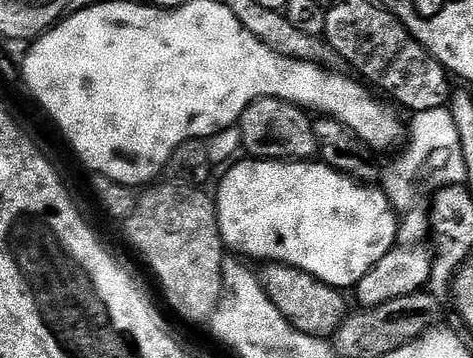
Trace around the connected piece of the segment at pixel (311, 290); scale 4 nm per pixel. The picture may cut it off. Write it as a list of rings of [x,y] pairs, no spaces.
[[[272,263],[265,273],[260,273],[261,285],[265,287],[267,298],[283,314],[283,318],[295,330],[305,335],[313,336],[316,340],[331,338],[337,333],[337,327],[345,320],[347,309],[345,300],[340,291],[325,284],[319,278],[307,274],[298,268],[292,268],[289,264]]]

